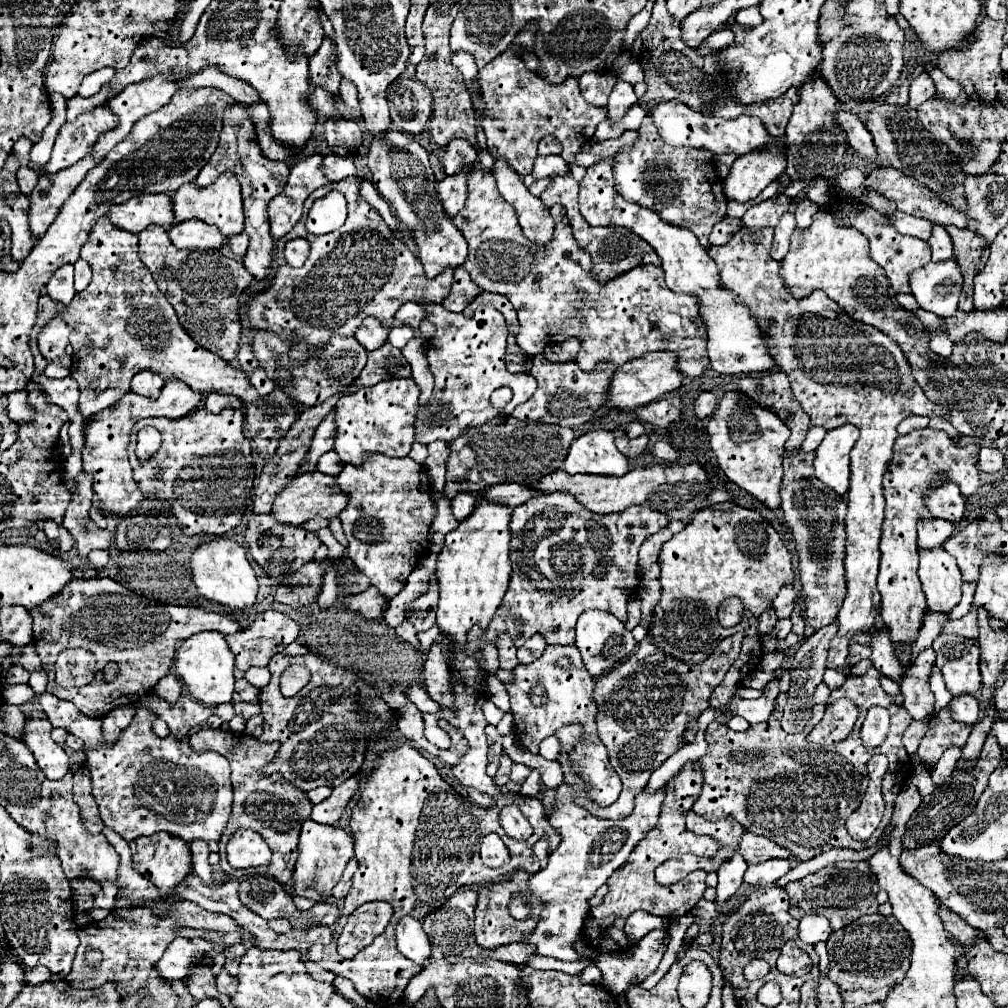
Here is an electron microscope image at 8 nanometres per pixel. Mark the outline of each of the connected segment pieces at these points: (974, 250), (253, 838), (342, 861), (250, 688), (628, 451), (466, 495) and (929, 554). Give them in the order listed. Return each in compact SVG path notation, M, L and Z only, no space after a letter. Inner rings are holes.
M946 227L946 231L952 237L954 243L954 257L958 265L962 267L964 275L964 291L960 295L960 309L962 311L972 311L972 279L974 275L986 265L990 249L988 243L976 235L974 231L968 229L958 229L958 227Z
M238 829L226 845L226 851L230 865L240 865L242 869L266 865L270 861L270 849L266 841L250 829Z
M306 819L300 831L298 859L292 875L292 895L306 897L312 901L328 901L332 897L332 887L338 883L348 859L354 855L354 839L340 827L318 825Z
M240 679L236 681L236 695L232 699L234 703L236 701L248 701L248 703L258 703L258 689L254 685L250 685L248 681Z
M622 427L618 431L614 431L614 435L616 435L616 447L624 455L628 455L628 457L636 457L636 455L640 455L648 447L648 437L646 435L640 435L636 439L630 439L626 435L626 429L622 429Z
M462 491L462 493L458 493L458 495L452 499L452 513L454 513L454 517L456 517L458 521L462 521L462 519L466 519L466 517L472 513L474 505L476 505L476 493L472 493L472 491Z
M934 547L930 551L920 549L918 577L922 581L930 611L950 613L960 603L962 575L954 557L942 547Z

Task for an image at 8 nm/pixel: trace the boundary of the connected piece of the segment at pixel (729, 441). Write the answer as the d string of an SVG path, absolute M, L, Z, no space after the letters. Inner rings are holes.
M726 391L718 403L718 409L708 419L710 445L726 477L760 499L766 507L780 507L780 481L782 481L782 455L784 443L790 437L790 429L770 407L752 403L740 391Z

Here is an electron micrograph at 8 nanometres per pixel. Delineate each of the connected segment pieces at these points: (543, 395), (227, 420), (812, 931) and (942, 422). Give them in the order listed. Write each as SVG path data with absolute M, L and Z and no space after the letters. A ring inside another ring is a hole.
M536 355L532 359L532 369L530 375L538 381L538 389L532 395L532 399L528 399L526 403L518 405L514 409L514 417L518 417L520 421L542 421L542 423L558 423L558 425L566 425L566 427L578 427L586 421L590 421L596 411L602 407L604 403L604 395L608 391L608 383L610 377L614 373L614 367L610 367L608 363L600 363L594 371L586 373L578 367L578 363L568 361L568 363L550 363L544 359L544 355Z
M198 407L190 415L174 421L164 417L142 419L132 429L128 455L140 489L148 497L164 501L186 535L224 535L240 525L254 485L254 465L250 465L254 461L250 441L244 435L242 409L210 413L204 407ZM148 425L162 431L162 445L150 459L138 461L134 453L136 433ZM158 465L162 465L162 473L156 473Z
M806 915L800 919L798 933L804 943L814 945L814 943L826 941L830 937L830 923L822 915Z
M932 417L928 425L930 425L932 429L942 429L942 431L946 431L946 433L948 433L952 439L960 435L960 433L958 433L958 431L956 431L956 429L950 425L950 421L948 421L948 419L944 419L944 417Z

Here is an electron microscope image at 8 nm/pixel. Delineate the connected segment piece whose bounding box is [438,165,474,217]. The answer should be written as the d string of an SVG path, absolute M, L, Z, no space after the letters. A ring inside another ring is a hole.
M474 165L470 167L462 167L462 171L458 171L458 175L448 175L444 181L440 181L438 185L438 199L442 201L446 213L450 217L454 217L462 207L464 207L464 201L466 201L466 183L468 183L468 177L470 177L470 171L472 171Z

